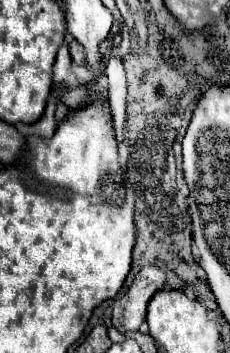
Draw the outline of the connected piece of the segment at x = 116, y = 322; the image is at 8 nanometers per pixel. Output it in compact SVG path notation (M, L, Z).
M156 265L144 267L136 273L130 289L124 297L116 299L112 311L112 325L120 331L138 331L140 325L146 321L146 305L154 293L158 293L166 283L166 275Z

